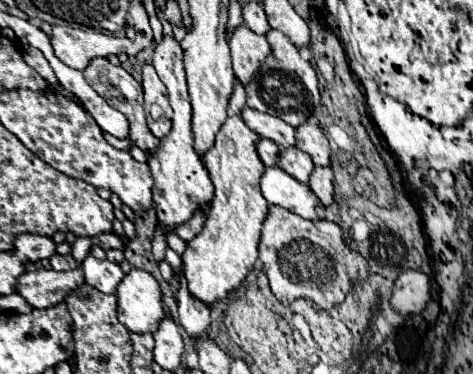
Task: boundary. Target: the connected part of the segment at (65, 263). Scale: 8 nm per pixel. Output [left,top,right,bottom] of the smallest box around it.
[48,255,78,271]

